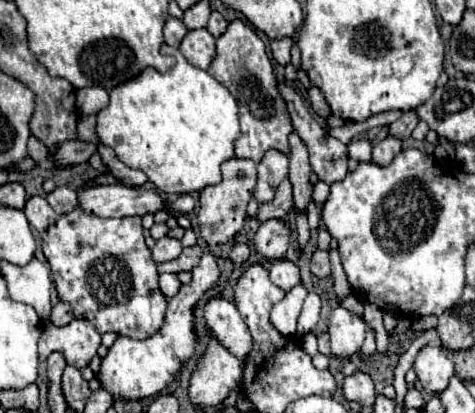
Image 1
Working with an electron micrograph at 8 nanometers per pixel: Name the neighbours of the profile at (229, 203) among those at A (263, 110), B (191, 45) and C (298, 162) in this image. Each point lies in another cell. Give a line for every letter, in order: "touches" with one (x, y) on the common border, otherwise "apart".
A: touches (246, 158)
B: apart
C: apart

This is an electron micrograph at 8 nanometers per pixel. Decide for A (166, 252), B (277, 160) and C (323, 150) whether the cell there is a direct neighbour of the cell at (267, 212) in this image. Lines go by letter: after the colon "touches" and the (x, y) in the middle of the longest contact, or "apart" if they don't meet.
A: apart
B: touches (274, 192)
C: apart

